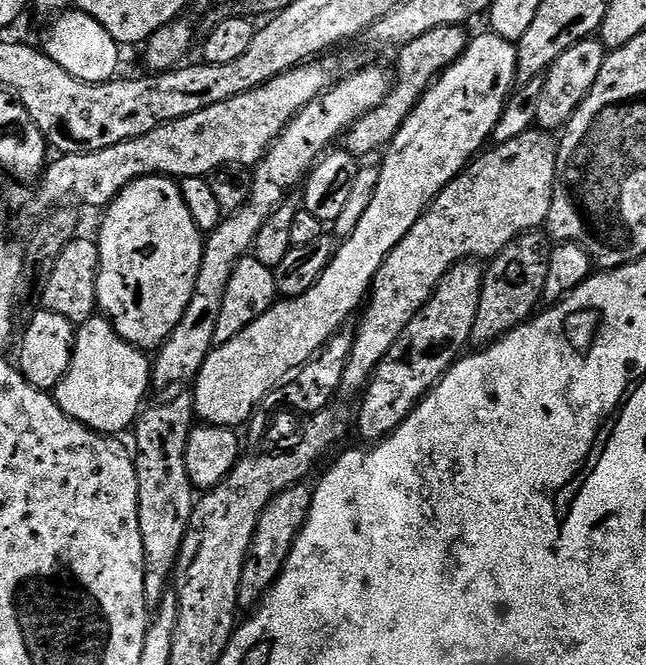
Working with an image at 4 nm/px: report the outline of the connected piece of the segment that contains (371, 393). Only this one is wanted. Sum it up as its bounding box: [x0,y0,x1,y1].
[358,259,485,434]

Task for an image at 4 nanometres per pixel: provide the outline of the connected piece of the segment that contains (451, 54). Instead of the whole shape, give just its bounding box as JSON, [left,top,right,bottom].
[342,26,470,158]

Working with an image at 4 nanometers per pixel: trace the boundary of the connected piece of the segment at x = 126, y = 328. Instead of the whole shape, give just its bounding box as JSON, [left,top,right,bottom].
[98,176,205,350]

